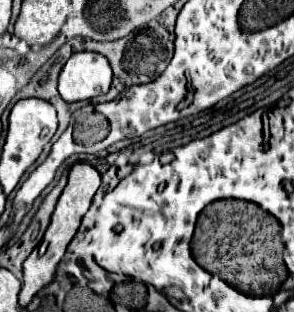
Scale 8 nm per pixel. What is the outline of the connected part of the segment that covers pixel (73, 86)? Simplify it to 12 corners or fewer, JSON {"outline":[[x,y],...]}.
{"outline":[[77,52],[61,70],[65,102],[105,94],[113,70],[97,52]]}

